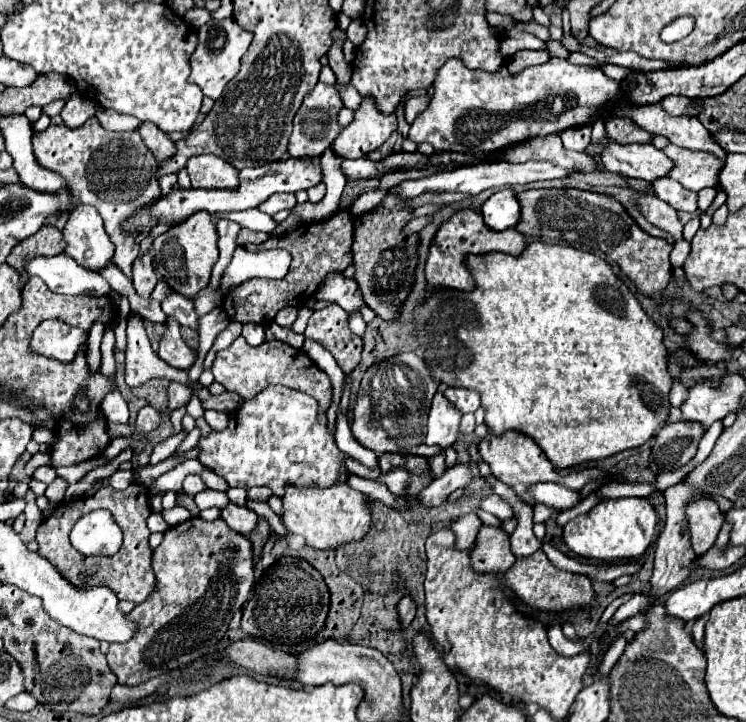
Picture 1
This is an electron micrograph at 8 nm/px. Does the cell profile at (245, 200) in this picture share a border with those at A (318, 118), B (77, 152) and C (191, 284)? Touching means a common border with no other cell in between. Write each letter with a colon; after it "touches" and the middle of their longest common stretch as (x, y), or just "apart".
A: touches (302, 157)
B: touches (152, 204)
C: touches (196, 212)

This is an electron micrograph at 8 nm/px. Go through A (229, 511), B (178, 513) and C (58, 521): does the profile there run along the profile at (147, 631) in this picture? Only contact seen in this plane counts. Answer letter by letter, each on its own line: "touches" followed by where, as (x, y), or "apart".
A: touches (232, 529)
B: touches (180, 523)
C: touches (154, 577)

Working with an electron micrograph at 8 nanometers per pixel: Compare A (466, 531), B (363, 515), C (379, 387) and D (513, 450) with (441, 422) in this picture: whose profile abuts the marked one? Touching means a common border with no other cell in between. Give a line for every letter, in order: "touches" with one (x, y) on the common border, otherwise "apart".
A: apart
B: apart
C: touches (427, 422)
D: apart

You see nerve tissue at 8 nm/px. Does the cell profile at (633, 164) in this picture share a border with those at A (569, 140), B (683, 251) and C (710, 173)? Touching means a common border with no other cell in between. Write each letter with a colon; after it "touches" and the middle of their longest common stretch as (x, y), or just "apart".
A: touches (591, 134)
B: apart
C: touches (672, 161)

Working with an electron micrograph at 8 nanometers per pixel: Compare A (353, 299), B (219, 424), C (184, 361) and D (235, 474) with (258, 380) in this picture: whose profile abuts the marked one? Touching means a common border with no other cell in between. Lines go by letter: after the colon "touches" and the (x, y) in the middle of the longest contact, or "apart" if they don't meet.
A: apart
B: apart
C: apart
D: touches (292, 389)

